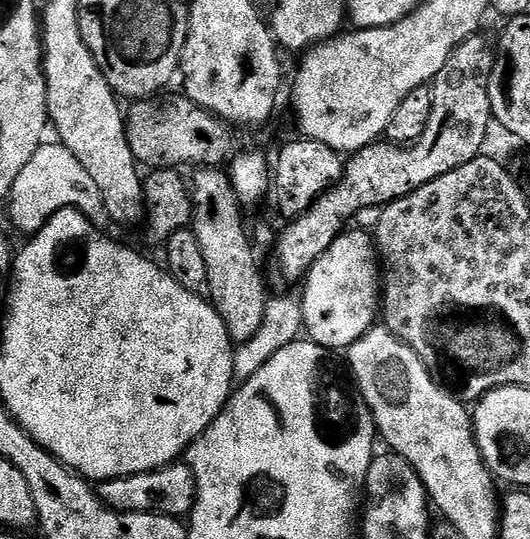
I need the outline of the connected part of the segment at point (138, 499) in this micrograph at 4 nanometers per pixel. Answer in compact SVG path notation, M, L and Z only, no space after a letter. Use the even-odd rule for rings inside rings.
M177 461L146 473L134 473L130 477L105 479L95 488L96 496L111 511L122 513L150 513L165 515L171 519L191 516L196 503L196 478L187 463Z

